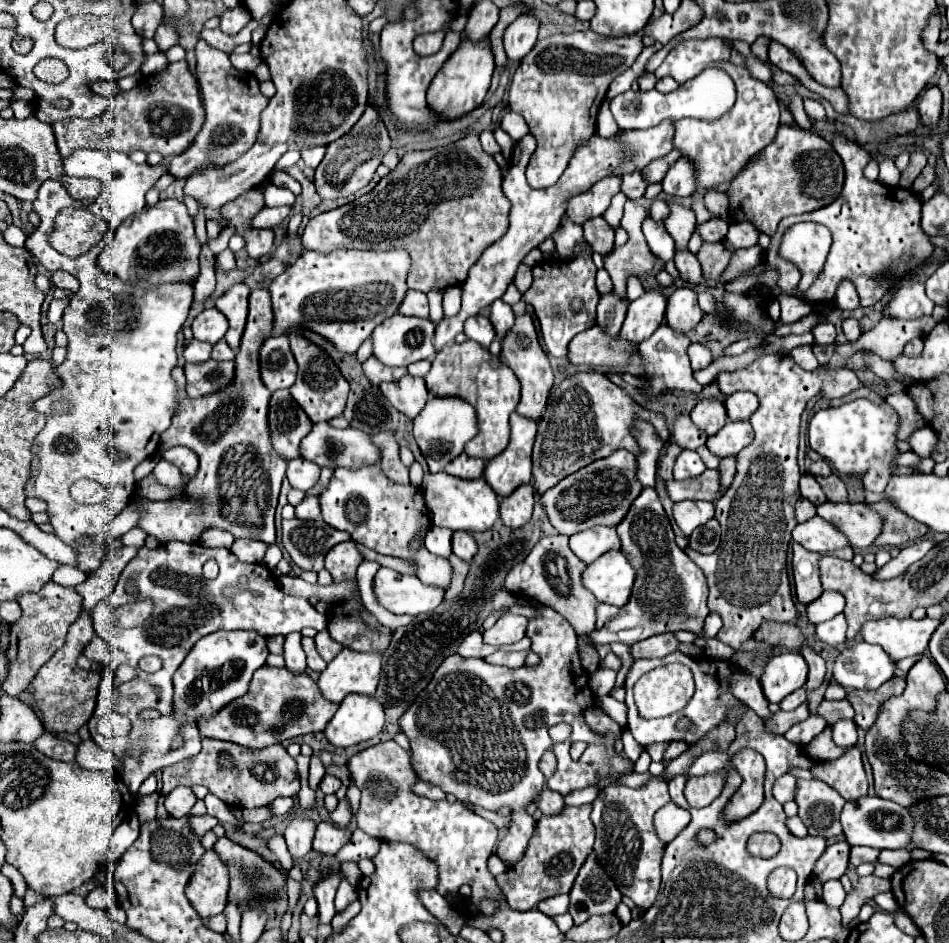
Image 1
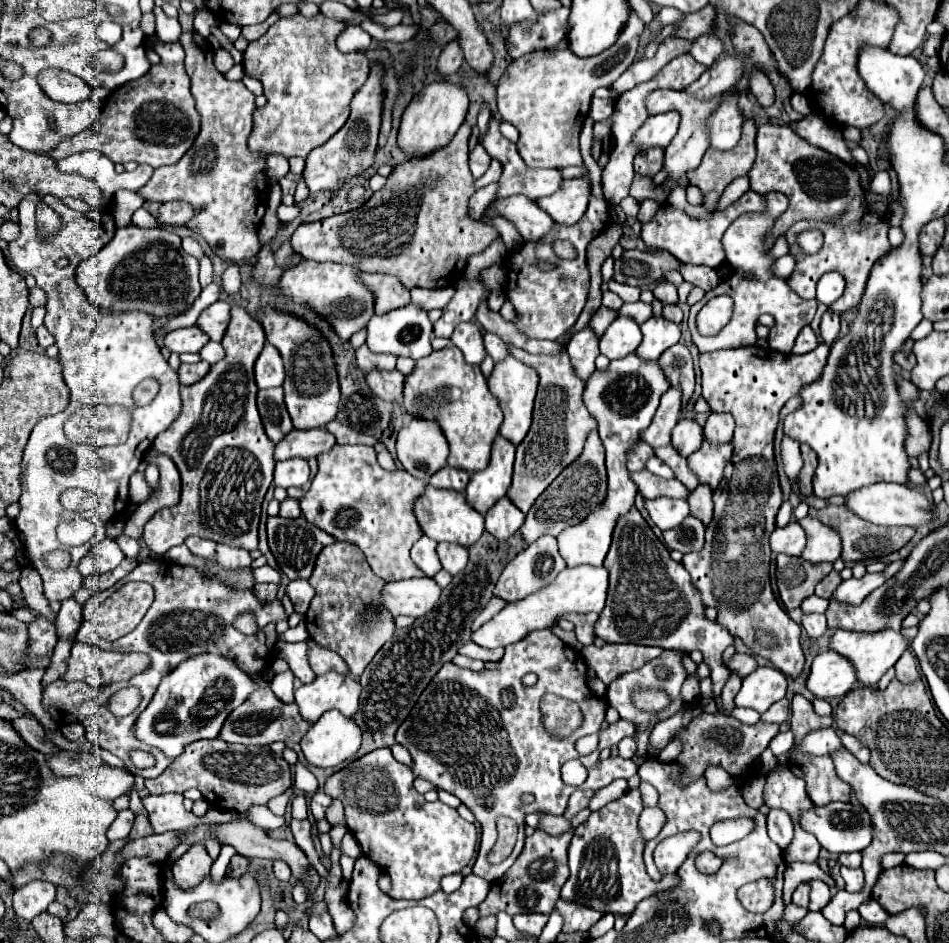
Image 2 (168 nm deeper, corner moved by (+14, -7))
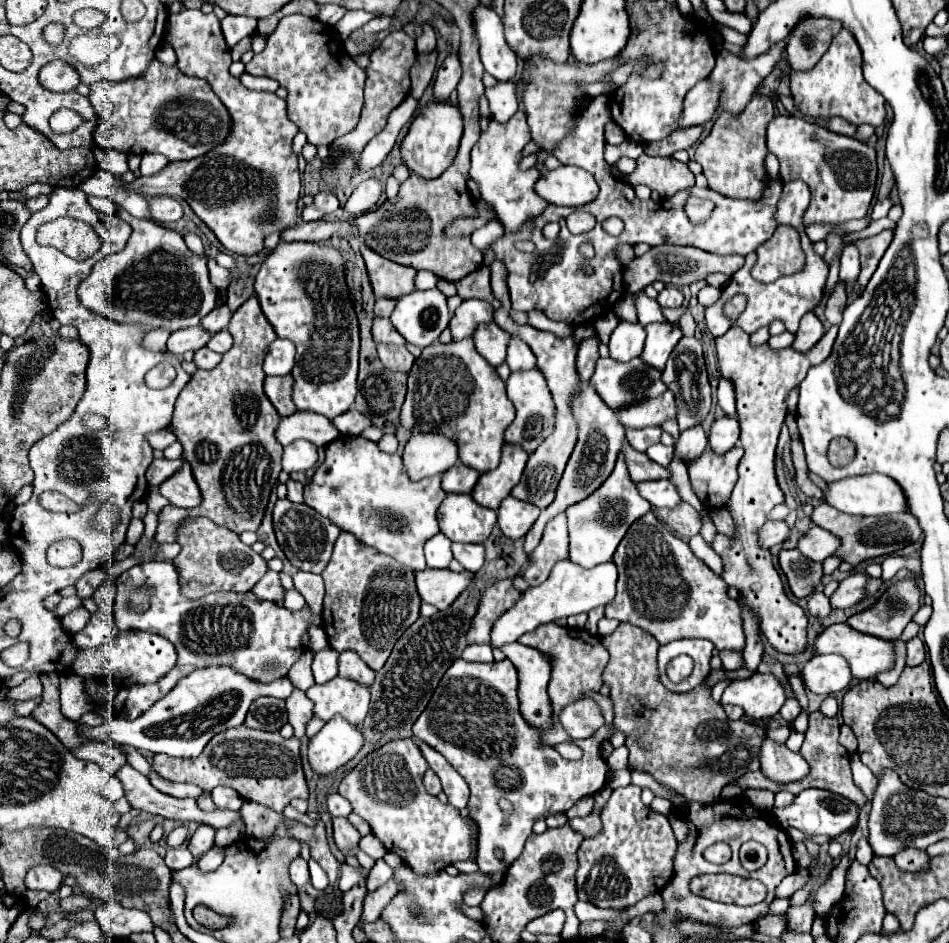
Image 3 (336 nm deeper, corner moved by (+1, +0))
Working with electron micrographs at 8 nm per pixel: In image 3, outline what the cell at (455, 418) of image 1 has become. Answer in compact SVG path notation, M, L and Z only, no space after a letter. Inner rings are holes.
M414 430L406 442L402 460L412 480L436 476L458 462L458 444L440 432Z

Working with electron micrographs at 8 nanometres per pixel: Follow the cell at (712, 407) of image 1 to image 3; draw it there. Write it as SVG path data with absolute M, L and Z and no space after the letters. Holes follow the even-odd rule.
M694 426L694 428L688 428L680 434L676 450L684 462L690 462L690 460L698 458L706 446L708 446L708 436L706 436L704 428Z

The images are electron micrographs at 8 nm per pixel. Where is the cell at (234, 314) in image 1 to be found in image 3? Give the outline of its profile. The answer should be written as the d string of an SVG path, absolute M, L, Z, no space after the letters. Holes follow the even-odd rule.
M226 304L216 306L210 314L202 318L202 328L206 328L210 334L216 334L228 326L230 318L232 318L232 310Z

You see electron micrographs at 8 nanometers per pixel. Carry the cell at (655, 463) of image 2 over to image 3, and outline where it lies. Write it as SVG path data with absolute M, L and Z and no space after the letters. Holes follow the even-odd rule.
M654 444L654 446L650 446L648 450L646 450L646 454L654 460L654 462L658 462L660 466L668 466L670 462L672 462L672 446L664 446L664 444Z

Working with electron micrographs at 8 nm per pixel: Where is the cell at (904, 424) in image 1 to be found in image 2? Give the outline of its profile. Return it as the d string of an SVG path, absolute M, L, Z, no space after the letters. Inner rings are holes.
M915 413L907 415L907 425L909 425L909 437L907 437L907 453L911 459L917 459L919 455L927 455L931 449L931 431L929 425L919 419Z

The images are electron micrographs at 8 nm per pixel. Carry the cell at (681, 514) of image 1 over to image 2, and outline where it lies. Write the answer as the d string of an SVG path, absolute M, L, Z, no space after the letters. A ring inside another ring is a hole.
M669 497L647 499L645 509L649 511L651 521L661 531L677 527L689 515L689 505L687 505L685 499L669 499Z

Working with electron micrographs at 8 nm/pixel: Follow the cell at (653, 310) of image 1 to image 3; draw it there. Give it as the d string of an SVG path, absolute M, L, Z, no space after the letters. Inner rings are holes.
M622 320L610 336L610 356L620 362L628 362L642 354L646 340L646 330L640 322L626 322Z

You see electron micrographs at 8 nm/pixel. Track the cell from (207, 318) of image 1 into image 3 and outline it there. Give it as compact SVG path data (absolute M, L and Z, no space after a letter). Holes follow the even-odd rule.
M192 326L184 330L176 330L168 338L168 350L176 356L182 356L188 350L200 350L208 344L210 332L206 332L202 326Z

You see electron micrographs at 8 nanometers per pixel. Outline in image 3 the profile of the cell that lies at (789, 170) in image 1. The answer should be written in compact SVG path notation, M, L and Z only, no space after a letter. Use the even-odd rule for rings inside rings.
M776 116L766 136L768 152L780 162L780 180L804 180L812 192L810 206L802 216L804 226L816 222L842 224L868 214L876 186L876 152L872 146L834 134L812 120L796 116Z

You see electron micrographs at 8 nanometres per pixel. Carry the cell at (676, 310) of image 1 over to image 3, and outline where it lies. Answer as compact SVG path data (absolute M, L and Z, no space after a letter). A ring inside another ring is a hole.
M654 322L654 324L648 324L646 326L646 346L644 346L644 352L640 354L640 358L662 370L670 352L674 350L674 346L678 344L678 340L684 336L682 330L670 322Z

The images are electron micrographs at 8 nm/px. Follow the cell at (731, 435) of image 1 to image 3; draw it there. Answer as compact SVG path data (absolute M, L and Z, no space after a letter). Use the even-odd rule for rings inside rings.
M740 446L724 454L716 454L712 448L706 448L696 460L688 464L692 488L708 510L728 504L730 492L738 480L736 466L742 454L744 450Z

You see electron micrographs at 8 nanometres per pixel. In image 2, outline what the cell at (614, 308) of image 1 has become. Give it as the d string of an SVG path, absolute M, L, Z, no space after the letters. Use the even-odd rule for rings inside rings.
M585 327L567 345L567 353L573 363L573 371L587 381L589 375L595 371L595 357L599 355L599 337L593 335L591 327Z

